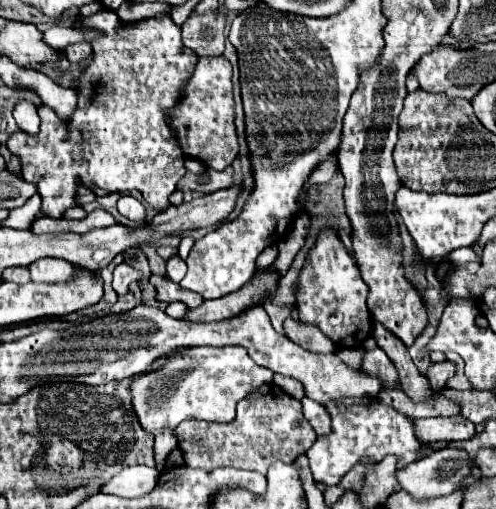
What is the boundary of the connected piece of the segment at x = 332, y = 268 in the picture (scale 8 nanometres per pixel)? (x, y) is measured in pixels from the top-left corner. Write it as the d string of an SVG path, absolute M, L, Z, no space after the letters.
M321 229L315 247L309 249L305 265L297 277L295 305L299 319L317 325L337 347L361 347L371 335L371 315L367 309L367 285L359 275L355 259L335 231Z

